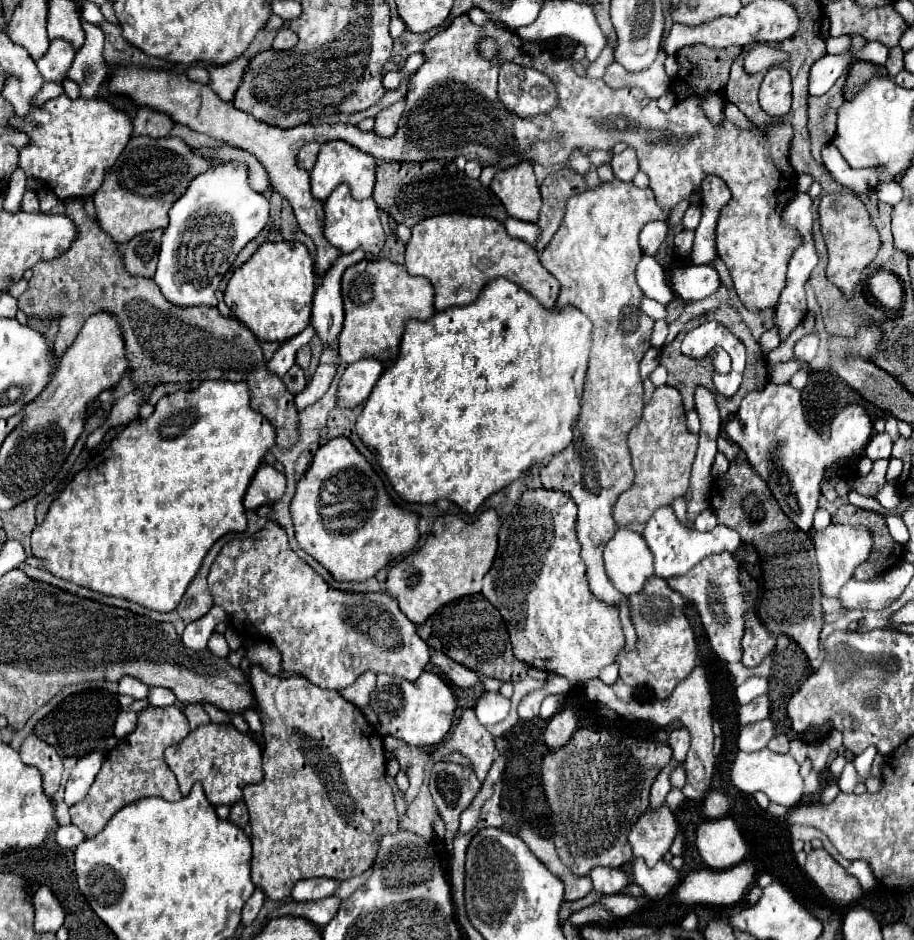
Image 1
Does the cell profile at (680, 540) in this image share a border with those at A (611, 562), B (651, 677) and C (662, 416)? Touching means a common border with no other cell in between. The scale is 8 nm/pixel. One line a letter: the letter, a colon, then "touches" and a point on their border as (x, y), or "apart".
A: touches (650, 551)
B: touches (660, 577)
C: touches (656, 510)

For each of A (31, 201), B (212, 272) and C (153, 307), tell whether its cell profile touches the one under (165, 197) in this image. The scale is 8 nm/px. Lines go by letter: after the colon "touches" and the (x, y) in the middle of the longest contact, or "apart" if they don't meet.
A: apart
B: touches (184, 192)
C: touches (108, 233)

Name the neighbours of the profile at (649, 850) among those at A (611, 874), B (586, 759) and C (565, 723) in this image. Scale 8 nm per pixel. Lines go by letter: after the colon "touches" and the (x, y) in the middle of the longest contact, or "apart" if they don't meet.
A: apart
B: touches (630, 830)
C: apart

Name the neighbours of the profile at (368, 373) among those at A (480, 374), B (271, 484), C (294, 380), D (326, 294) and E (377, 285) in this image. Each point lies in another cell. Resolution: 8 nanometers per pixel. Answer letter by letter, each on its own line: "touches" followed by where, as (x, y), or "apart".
A: touches (374, 385)
B: apart
C: apart
D: apart
E: touches (364, 358)

